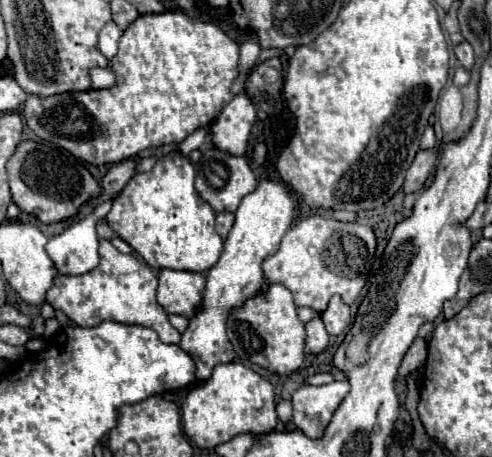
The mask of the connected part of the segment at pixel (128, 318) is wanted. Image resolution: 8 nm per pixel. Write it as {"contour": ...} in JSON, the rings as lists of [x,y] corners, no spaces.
{"contour":[[[111,240],[99,244],[101,262],[83,276],[59,276],[47,292],[47,302],[55,310],[63,310],[71,322],[83,328],[99,326],[101,322],[121,322],[153,328],[165,344],[179,344],[181,334],[169,324],[167,312],[157,302],[157,274],[147,262],[137,260],[133,254],[119,252]]]}

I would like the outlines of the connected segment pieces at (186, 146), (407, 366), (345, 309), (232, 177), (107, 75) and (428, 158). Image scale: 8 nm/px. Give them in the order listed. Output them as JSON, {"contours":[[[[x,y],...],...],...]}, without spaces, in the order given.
{"contours":[[[[207,125],[207,126],[198,128],[193,134],[188,136],[181,143],[181,150],[180,150],[181,154],[185,154],[185,156],[187,156],[191,151],[198,149],[204,142],[209,131],[210,131],[210,125]]],[[[417,338],[417,340],[411,344],[411,348],[407,350],[407,354],[405,354],[403,362],[401,362],[399,376],[405,378],[409,372],[417,370],[417,368],[425,362],[425,358],[427,358],[427,342],[425,342],[425,338]]],[[[333,296],[333,298],[329,300],[329,306],[321,312],[321,320],[323,320],[327,332],[333,334],[333,336],[341,334],[341,332],[347,328],[349,318],[351,318],[349,306],[343,304],[343,300],[341,300],[339,296]]],[[[211,148],[211,150],[203,152],[201,160],[197,162],[195,188],[197,188],[199,196],[213,206],[215,212],[223,212],[223,210],[235,212],[237,206],[241,204],[243,196],[247,196],[249,192],[253,192],[257,188],[257,178],[253,174],[247,158],[237,158],[237,156],[231,156],[229,152]]],[[[93,68],[89,72],[89,78],[93,88],[109,88],[115,84],[115,74],[111,68]]],[[[419,150],[415,160],[413,160],[413,164],[411,164],[411,168],[407,170],[403,192],[405,194],[419,192],[425,186],[433,166],[435,166],[435,154],[431,150]]]]}

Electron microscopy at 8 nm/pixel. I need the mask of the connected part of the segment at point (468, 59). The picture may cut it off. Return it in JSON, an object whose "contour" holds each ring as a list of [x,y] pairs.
{"contour":[[[461,42],[455,46],[455,56],[457,60],[465,66],[465,70],[471,70],[473,62],[475,62],[475,54],[473,54],[473,48],[469,42]]]}

